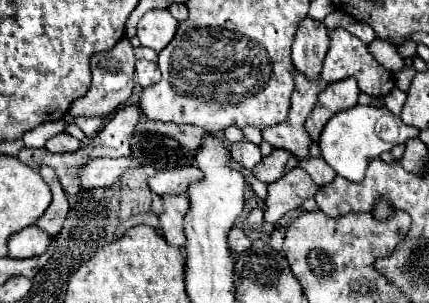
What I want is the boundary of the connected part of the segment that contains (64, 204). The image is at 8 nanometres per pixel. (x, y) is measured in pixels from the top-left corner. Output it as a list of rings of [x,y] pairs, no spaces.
[[[43,166],[43,168],[39,170],[39,174],[43,176],[43,180],[47,180],[49,188],[51,188],[51,192],[53,192],[53,202],[51,202],[49,210],[37,220],[37,228],[41,228],[41,230],[45,230],[47,234],[55,236],[55,234],[59,234],[61,228],[63,228],[65,216],[67,216],[67,212],[69,212],[69,200],[67,200],[65,192],[63,192],[63,188],[61,188],[61,184],[59,184],[59,178],[57,178],[57,174],[55,174],[53,168]]]

